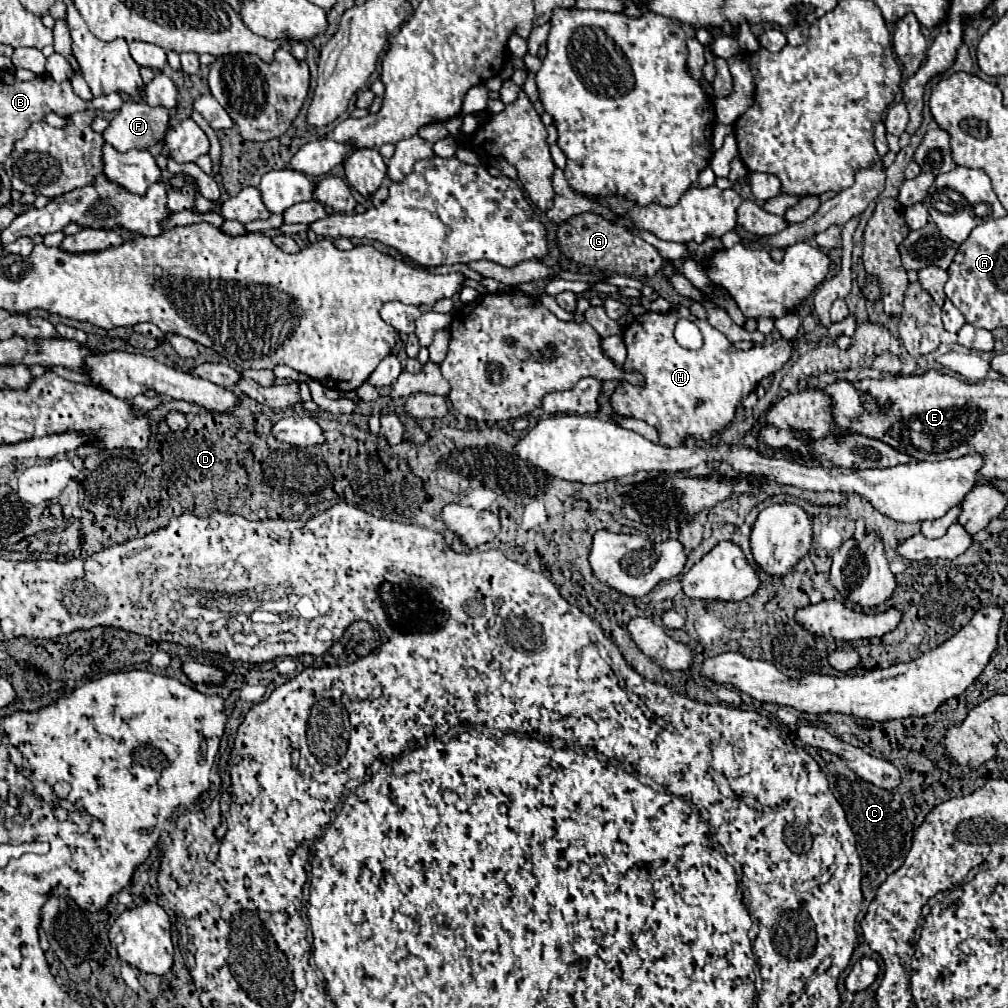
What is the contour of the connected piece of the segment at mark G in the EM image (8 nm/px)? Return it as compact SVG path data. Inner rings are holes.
M581 213L563 221L557 227L557 241L559 241L559 251L565 257L585 267L601 269L605 273L645 279L645 277L653 277L663 267L663 257L653 245L645 243L637 235L631 235L629 229L615 225L595 213Z

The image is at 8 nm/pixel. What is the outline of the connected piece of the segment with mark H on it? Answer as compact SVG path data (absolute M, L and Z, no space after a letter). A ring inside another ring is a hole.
M675 305L667 313L647 311L635 317L635 321L623 329L623 341L627 359L621 367L641 373L645 385L639 387L621 381L611 395L611 407L623 417L635 417L653 425L659 431L659 443L667 447L679 447L689 437L709 441L721 435L731 425L741 401L755 391L761 379L777 373L789 361L793 349L785 339L771 345L753 345L747 351L735 349L723 333L713 329L707 321L695 319L683 305ZM677 319L689 319L699 327L703 335L701 349L689 351L675 341L673 327Z

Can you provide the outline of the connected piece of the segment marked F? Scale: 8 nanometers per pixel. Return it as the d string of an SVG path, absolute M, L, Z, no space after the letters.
M127 101L101 133L103 141L125 153L129 149L149 149L159 143L169 127L169 111L143 101Z

